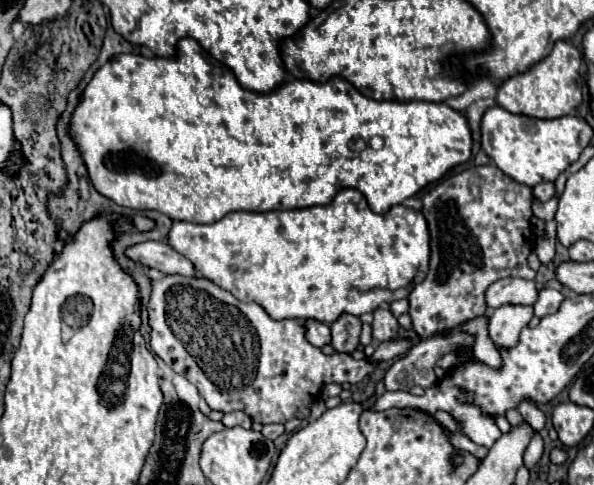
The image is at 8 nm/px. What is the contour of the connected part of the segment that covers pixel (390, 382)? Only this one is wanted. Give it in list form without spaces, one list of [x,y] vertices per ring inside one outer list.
[[[454,331],[450,335],[434,335],[426,341],[420,341],[412,347],[404,357],[400,357],[384,377],[384,385],[388,391],[410,391],[414,385],[424,389],[436,383],[434,365],[446,353],[456,353],[458,347],[472,349],[474,337],[462,331]]]

